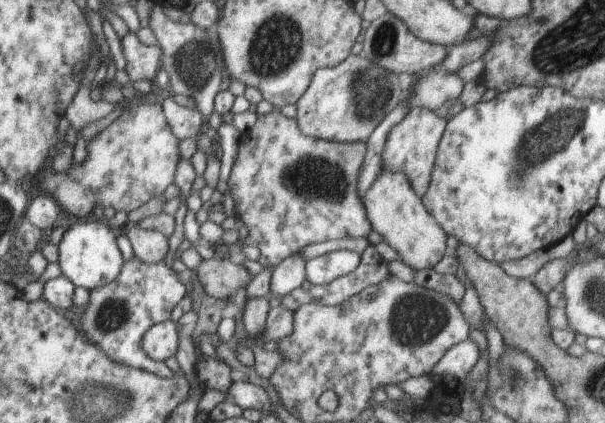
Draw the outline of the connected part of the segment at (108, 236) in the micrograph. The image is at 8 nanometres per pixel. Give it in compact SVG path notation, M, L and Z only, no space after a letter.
M101 219L79 220L65 231L59 243L59 261L62 276L69 278L76 287L83 289L104 288L120 277L123 257L117 247L117 237Z

